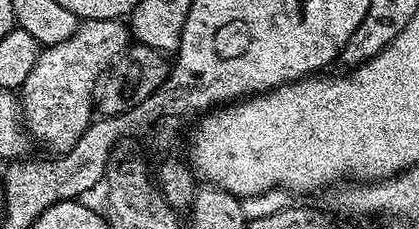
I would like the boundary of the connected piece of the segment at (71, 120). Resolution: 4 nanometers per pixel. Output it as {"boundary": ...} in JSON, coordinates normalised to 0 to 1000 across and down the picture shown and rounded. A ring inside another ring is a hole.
{"boundary":[[[210,79],[191,92],[165,175],[100,205],[88,279],[79,279],[69,336],[41,410],[67,590],[115,638],[131,681],[174,646],[222,528],[222,415],[236,345],[303,223],[305,197],[308,114],[301,92]]]}

